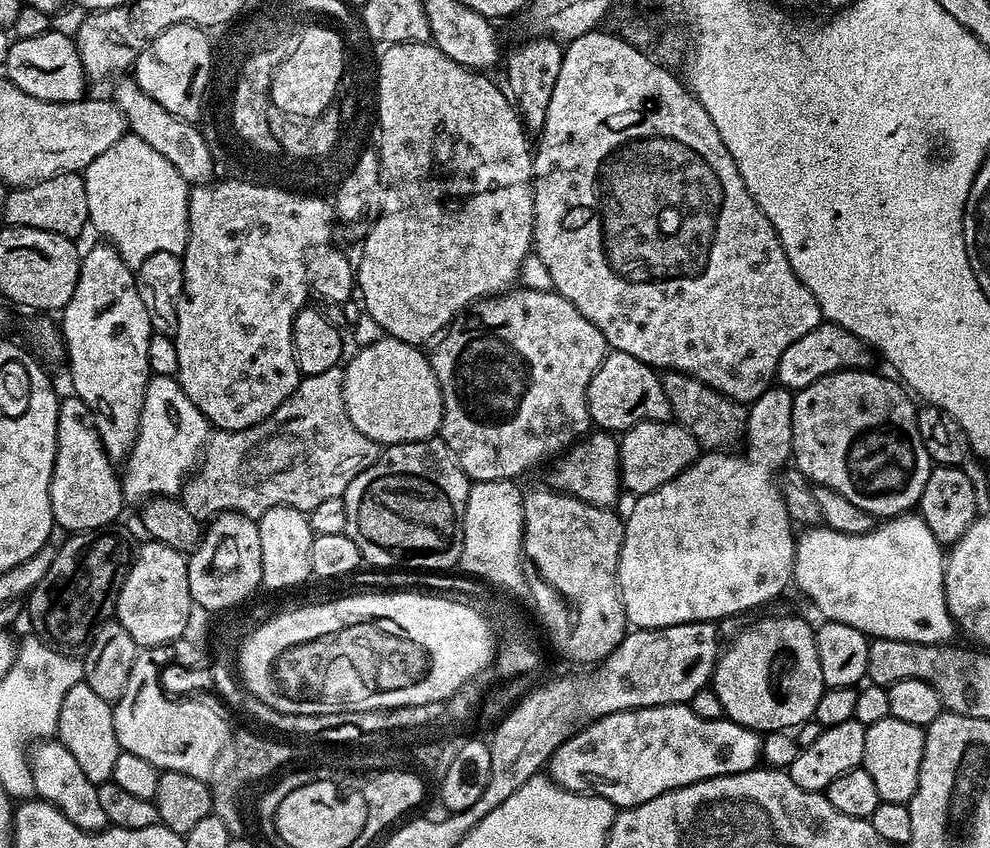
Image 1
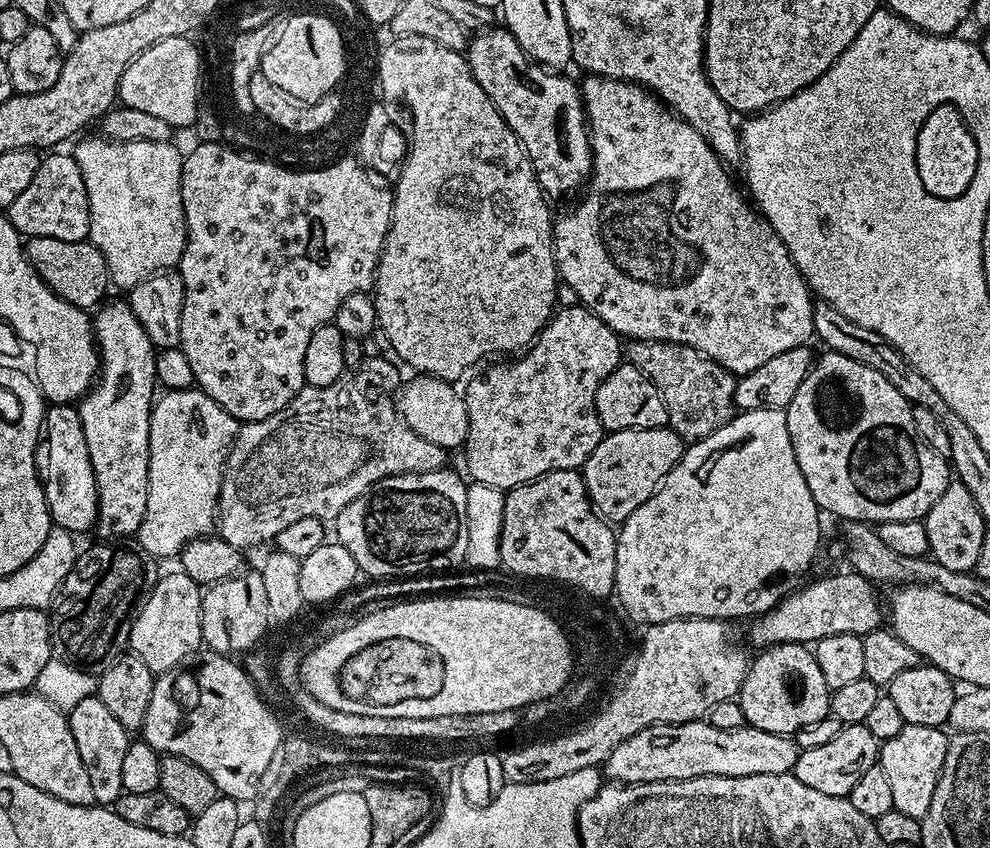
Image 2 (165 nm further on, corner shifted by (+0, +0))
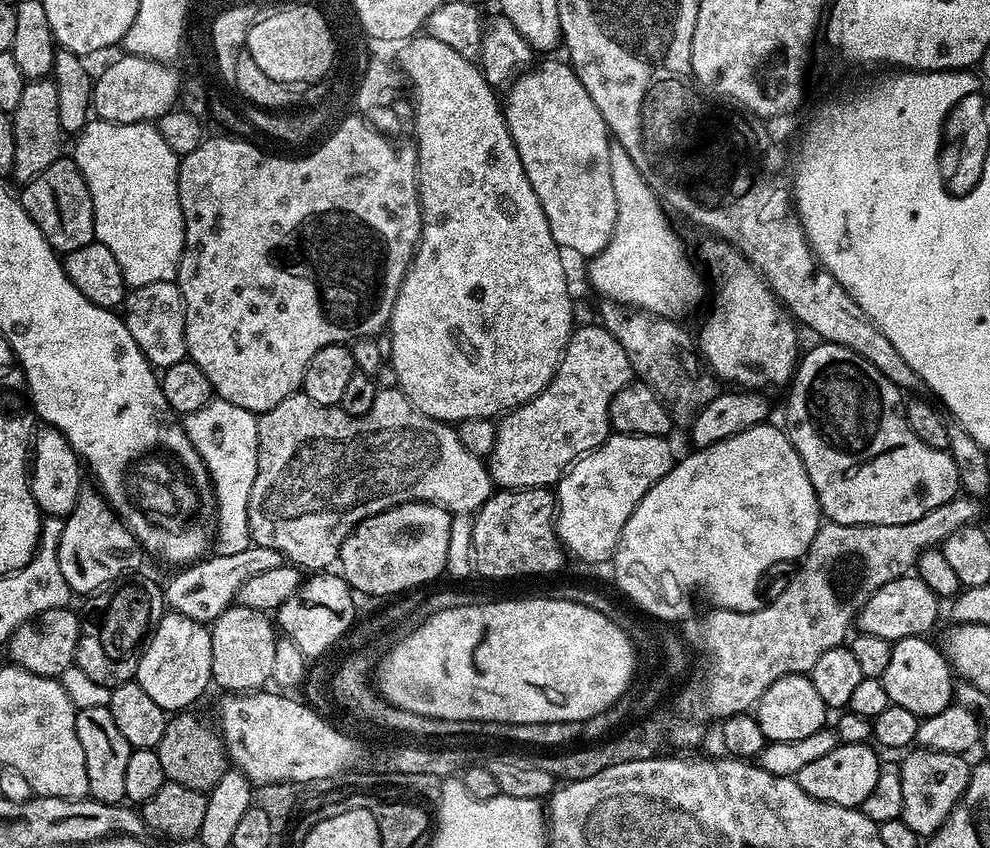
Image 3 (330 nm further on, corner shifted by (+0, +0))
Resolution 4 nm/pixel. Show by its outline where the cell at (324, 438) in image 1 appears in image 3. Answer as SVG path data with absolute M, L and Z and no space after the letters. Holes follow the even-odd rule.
M381 387L376 393L373 405L364 416L352 416L343 411L340 406L329 406L314 402L303 394L288 396L278 406L274 406L269 412L259 413L256 425L258 426L258 470L254 478L254 486L250 490L250 502L248 503L248 529L252 535L252 544L266 546L270 550L278 550L284 553L285 561L307 570L328 570L340 559L340 547L348 535L356 529L357 524L362 523L379 512L385 512L399 504L409 504L420 500L424 504L436 504L453 514L472 514L477 508L481 508L494 491L492 475L488 473L487 463L481 457L470 454L466 446L462 446L460 433L451 423L443 420L431 420L424 416L408 401L405 392L399 387Z

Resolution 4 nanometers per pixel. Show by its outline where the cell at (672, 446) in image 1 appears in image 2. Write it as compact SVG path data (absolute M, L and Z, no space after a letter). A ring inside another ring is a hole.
M631 428L609 432L584 464L582 475L593 509L609 522L622 522L656 493L684 456L686 442L673 428Z

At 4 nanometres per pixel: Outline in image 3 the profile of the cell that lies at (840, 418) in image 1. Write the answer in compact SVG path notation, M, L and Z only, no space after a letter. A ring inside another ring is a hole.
M827 342L817 343L817 348L812 348L808 353L799 357L796 371L790 381L792 393L788 396L788 424L786 431L789 440L792 441L794 450L802 458L806 474L816 491L816 497L820 503L820 511L833 524L905 524L922 518L922 514L930 514L938 506L950 502L961 491L960 471L956 463L952 461L952 455L942 448L931 448L926 446L910 430L908 420L904 417L904 404L900 396L901 389L896 387L882 370L874 367L866 358L862 358L854 350L844 348L841 344L829 344Z

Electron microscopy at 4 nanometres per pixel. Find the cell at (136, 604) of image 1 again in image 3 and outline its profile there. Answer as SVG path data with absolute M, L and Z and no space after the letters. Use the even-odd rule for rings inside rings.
M171 610L165 611L139 653L134 680L165 712L175 714L191 709L192 703L207 690L208 684L210 688L213 683L211 631L197 620Z

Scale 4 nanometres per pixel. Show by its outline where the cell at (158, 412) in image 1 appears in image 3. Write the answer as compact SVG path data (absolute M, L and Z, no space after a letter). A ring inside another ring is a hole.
M213 398L206 406L202 406L202 410L187 413L182 420L184 433L212 475L212 486L216 493L214 548L222 556L238 554L252 544L248 529L248 503L258 470L256 422L257 417L253 413L219 398Z

